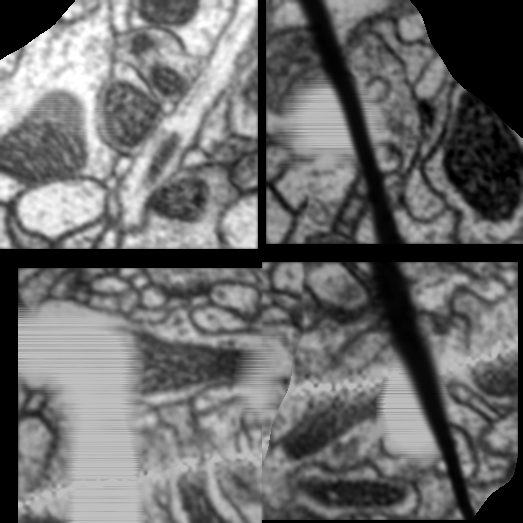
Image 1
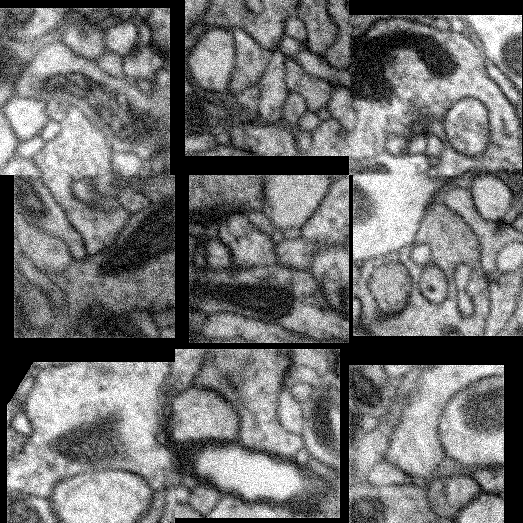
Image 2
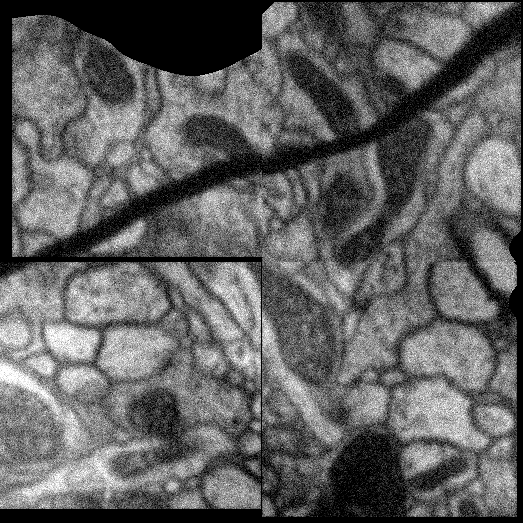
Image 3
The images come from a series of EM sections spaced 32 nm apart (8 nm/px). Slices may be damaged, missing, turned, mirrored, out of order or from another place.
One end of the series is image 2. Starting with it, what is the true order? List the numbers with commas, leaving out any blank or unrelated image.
2, 1, 3

